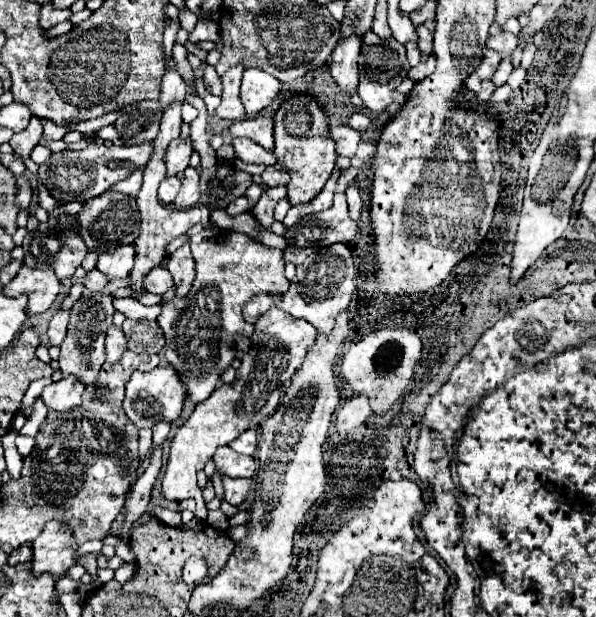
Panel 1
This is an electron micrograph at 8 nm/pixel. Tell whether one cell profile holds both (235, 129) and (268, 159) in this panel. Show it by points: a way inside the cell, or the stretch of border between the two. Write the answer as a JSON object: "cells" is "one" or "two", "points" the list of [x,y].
{"cells":"two","points":[[233,137],[250,138],[250,140],[253,140],[267,151],[272,151]]}

